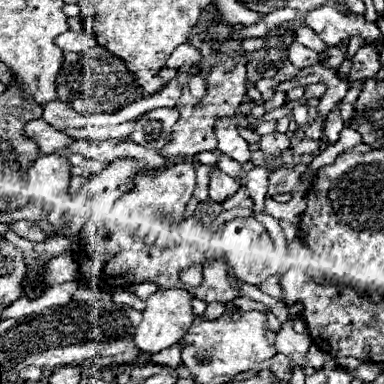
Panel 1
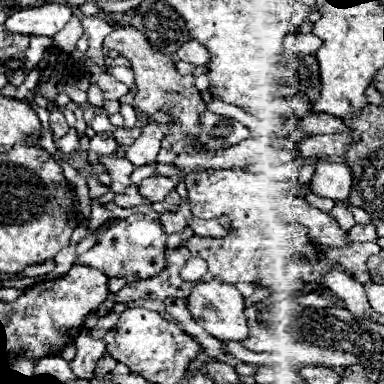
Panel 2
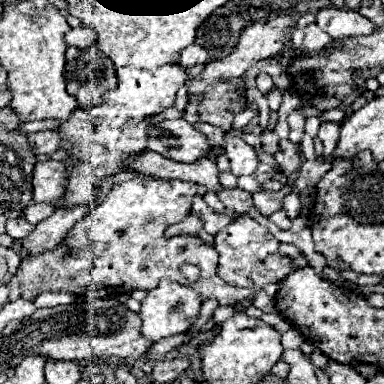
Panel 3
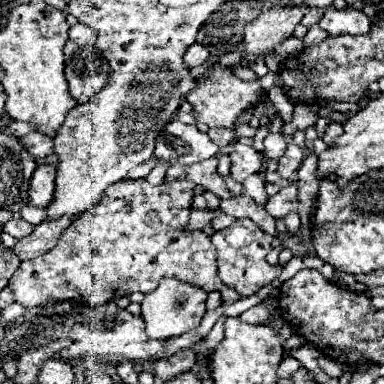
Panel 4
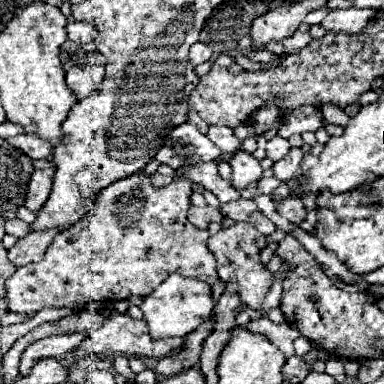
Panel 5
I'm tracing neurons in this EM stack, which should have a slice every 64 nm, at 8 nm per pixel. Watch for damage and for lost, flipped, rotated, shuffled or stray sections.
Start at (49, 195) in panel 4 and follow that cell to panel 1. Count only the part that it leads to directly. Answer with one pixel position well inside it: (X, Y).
(50, 173)

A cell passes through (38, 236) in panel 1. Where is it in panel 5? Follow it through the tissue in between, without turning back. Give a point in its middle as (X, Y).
(14, 226)

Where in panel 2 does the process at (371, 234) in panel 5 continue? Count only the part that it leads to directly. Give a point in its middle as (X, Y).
(18, 206)

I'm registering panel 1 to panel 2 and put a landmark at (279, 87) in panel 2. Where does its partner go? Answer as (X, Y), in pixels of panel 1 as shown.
(97, 82)

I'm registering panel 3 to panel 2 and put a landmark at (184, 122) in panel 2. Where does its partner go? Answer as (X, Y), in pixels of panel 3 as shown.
(199, 126)

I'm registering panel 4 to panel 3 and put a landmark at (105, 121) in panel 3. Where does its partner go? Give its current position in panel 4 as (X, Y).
(105, 121)

